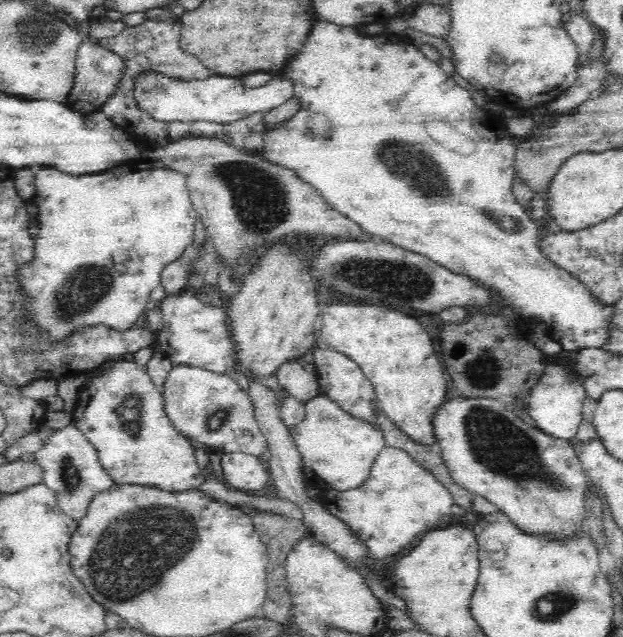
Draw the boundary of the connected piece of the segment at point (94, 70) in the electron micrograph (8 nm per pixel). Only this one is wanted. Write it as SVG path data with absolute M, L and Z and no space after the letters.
M85 41L80 44L75 57L74 85L67 98L67 105L78 112L90 113L98 111L108 99L108 95L114 93L118 83L122 79L123 60L114 51L104 49L98 43Z

